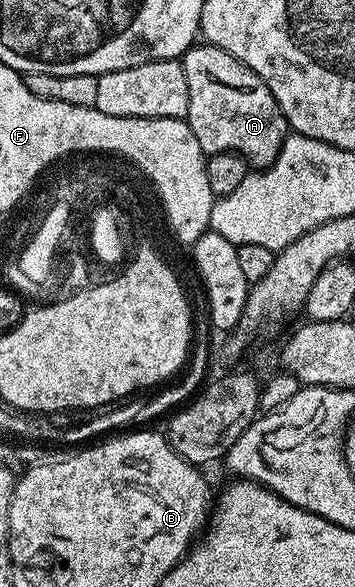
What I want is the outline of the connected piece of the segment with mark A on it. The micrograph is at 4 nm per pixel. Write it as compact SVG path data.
M192 46L181 56L180 62L184 69L184 77L188 77L188 113L185 120L189 123L196 141L200 141L202 152L209 157L231 151L242 155L254 169L273 165L284 145L288 128L284 113L280 113L280 105L276 105L276 97L272 97L268 85L264 85L264 81L260 81L260 77L256 77L252 69L236 61L236 57L224 53L224 49L219 47Z

